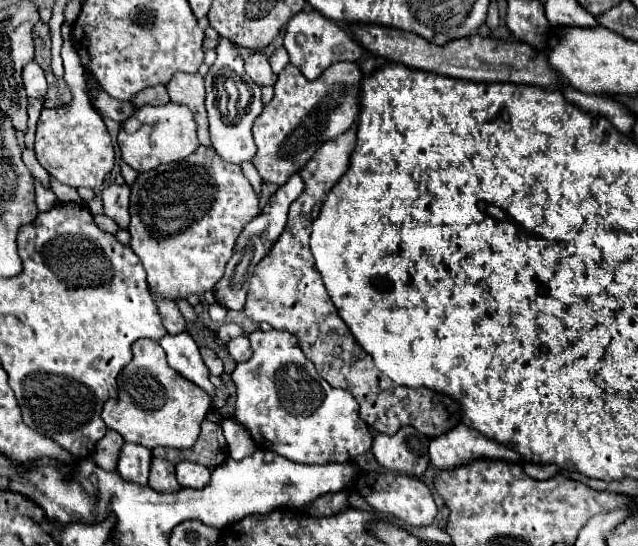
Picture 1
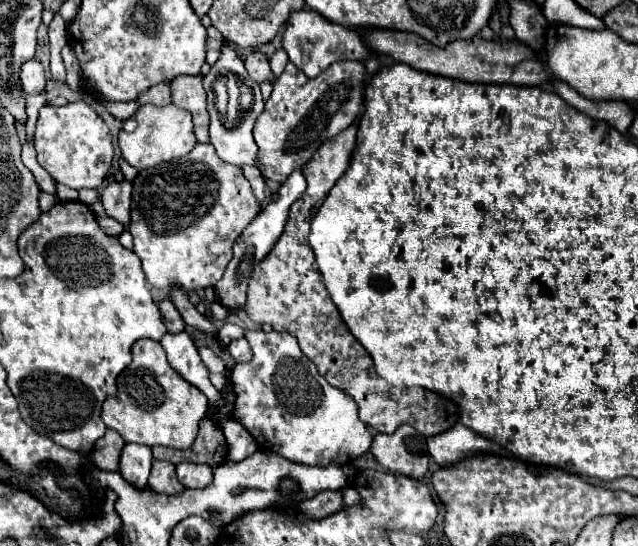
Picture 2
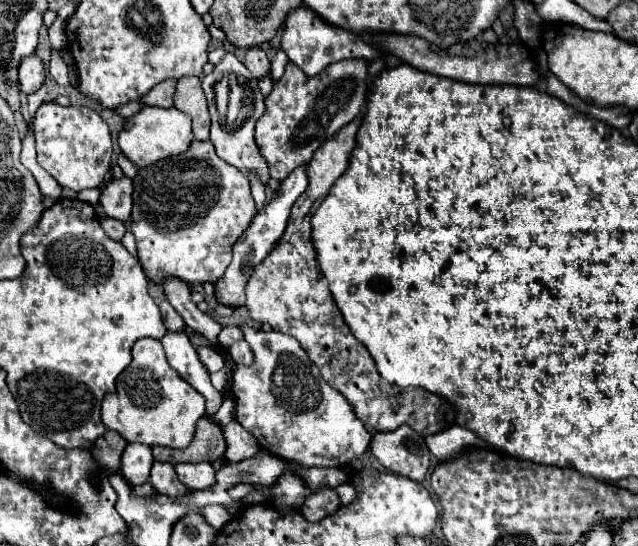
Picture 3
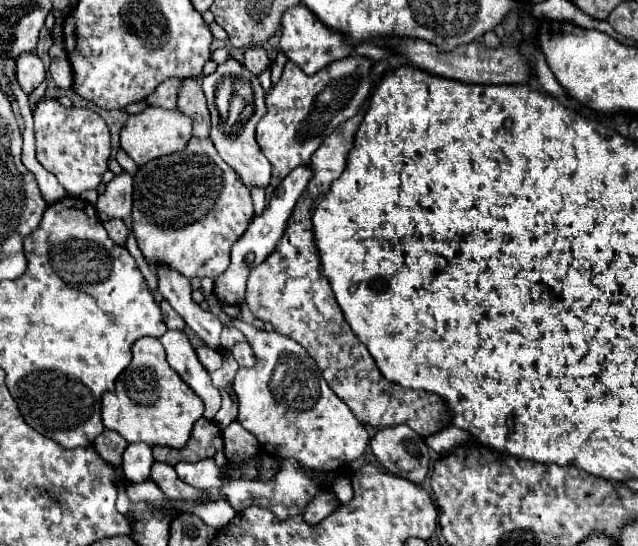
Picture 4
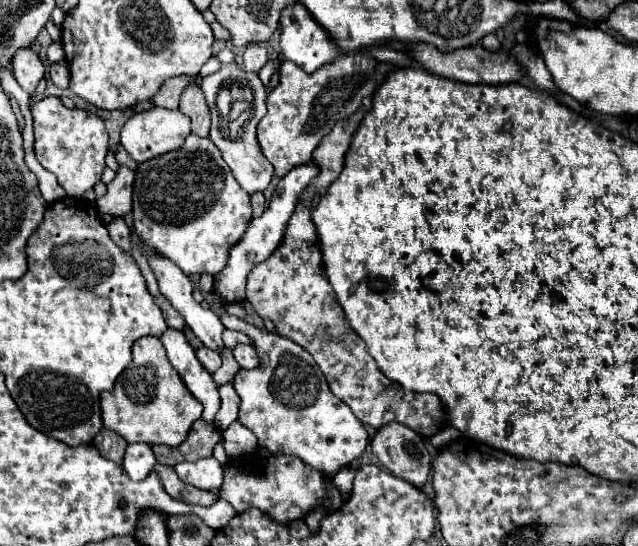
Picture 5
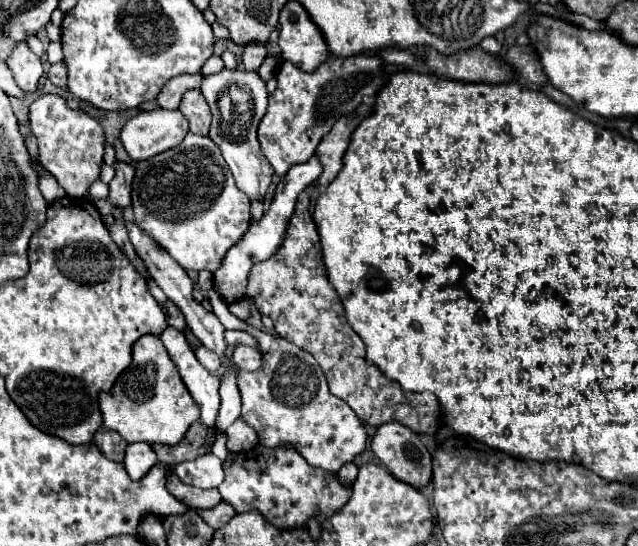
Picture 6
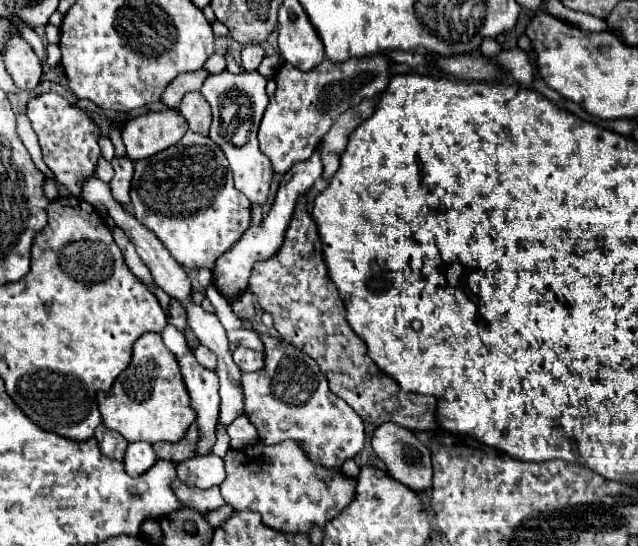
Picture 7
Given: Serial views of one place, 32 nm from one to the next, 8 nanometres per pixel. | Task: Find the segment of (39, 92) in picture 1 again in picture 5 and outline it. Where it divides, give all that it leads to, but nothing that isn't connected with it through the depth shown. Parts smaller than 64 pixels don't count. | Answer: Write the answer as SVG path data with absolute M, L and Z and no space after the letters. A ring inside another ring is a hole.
M32 50L18 52L18 56L14 56L14 78L24 92L32 94L44 78L44 64L40 62L38 54L34 54Z

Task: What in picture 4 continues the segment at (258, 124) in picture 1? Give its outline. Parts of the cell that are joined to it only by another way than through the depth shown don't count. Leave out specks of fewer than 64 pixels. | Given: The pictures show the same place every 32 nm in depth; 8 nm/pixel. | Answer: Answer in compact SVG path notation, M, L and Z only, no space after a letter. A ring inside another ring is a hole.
M358 54L336 60L314 76L304 74L294 62L286 62L280 82L266 94L268 112L256 126L256 142L272 164L274 178L286 178L294 168L310 164L310 156L322 140L358 114L374 88L370 68L372 60Z

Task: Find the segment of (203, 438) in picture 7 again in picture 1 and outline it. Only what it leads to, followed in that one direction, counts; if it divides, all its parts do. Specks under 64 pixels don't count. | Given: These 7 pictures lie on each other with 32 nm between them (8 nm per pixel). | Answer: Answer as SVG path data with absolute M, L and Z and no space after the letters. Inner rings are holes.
M180 332L180 334L174 334L174 336L166 334L166 336L160 338L160 346L166 352L170 368L180 372L190 382L198 384L210 396L214 396L214 386L208 380L210 372L206 372L206 364L200 358L198 344L192 340L192 336L188 332Z

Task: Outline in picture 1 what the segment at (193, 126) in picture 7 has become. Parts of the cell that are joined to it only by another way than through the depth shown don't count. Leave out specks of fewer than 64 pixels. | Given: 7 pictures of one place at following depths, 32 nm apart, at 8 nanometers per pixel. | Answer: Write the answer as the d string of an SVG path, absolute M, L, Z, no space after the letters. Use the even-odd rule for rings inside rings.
M176 72L170 82L166 84L168 96L172 102L188 106L196 114L198 124L198 138L202 146L212 146L206 120L206 108L204 108L204 78L200 74L186 74Z

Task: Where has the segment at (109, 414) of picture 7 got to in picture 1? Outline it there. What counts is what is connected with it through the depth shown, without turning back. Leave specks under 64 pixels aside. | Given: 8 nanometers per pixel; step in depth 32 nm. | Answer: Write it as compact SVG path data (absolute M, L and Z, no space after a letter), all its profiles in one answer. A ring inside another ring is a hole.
M138 340L132 346L132 354L132 362L118 376L118 398L103 406L104 424L120 432L124 442L142 444L150 450L156 446L190 448L198 440L200 424L210 410L210 396L168 366L158 342Z

